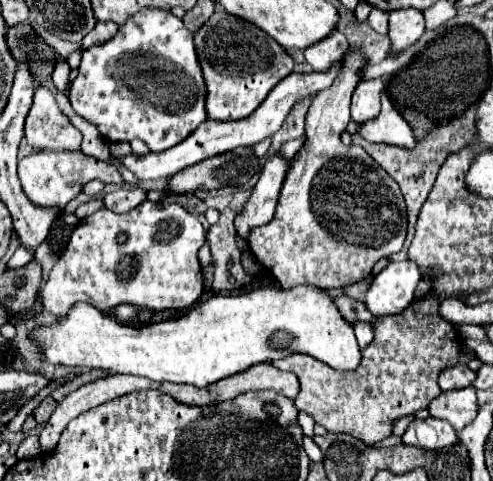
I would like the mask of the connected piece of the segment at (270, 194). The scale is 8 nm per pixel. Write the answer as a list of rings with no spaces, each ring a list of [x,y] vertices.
[[[278,154],[266,162],[264,170],[260,172],[260,180],[254,186],[252,196],[236,214],[234,226],[240,238],[248,240],[254,228],[264,226],[274,218],[274,208],[278,202],[278,192],[282,188],[286,170],[288,170],[288,162]]]

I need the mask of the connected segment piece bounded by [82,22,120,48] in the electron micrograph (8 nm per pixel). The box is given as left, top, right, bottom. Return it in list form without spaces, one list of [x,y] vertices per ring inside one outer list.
[[[96,22],[94,30],[90,31],[85,36],[82,43],[85,45],[85,48],[104,44],[104,42],[110,40],[118,30],[120,30],[120,26],[118,26],[116,22]]]

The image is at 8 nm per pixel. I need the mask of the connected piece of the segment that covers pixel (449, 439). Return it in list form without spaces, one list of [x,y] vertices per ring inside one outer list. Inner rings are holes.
[[[426,418],[416,420],[408,426],[402,436],[402,442],[406,445],[414,445],[428,451],[438,451],[448,446],[454,446],[458,442],[456,430],[438,418]]]

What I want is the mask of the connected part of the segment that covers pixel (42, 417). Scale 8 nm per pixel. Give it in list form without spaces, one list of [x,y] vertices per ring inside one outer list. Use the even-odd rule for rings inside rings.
[[[48,396],[48,398],[44,398],[44,400],[34,408],[32,414],[34,414],[34,418],[36,418],[38,424],[46,424],[54,408],[56,408],[56,400],[52,400],[52,398]]]

